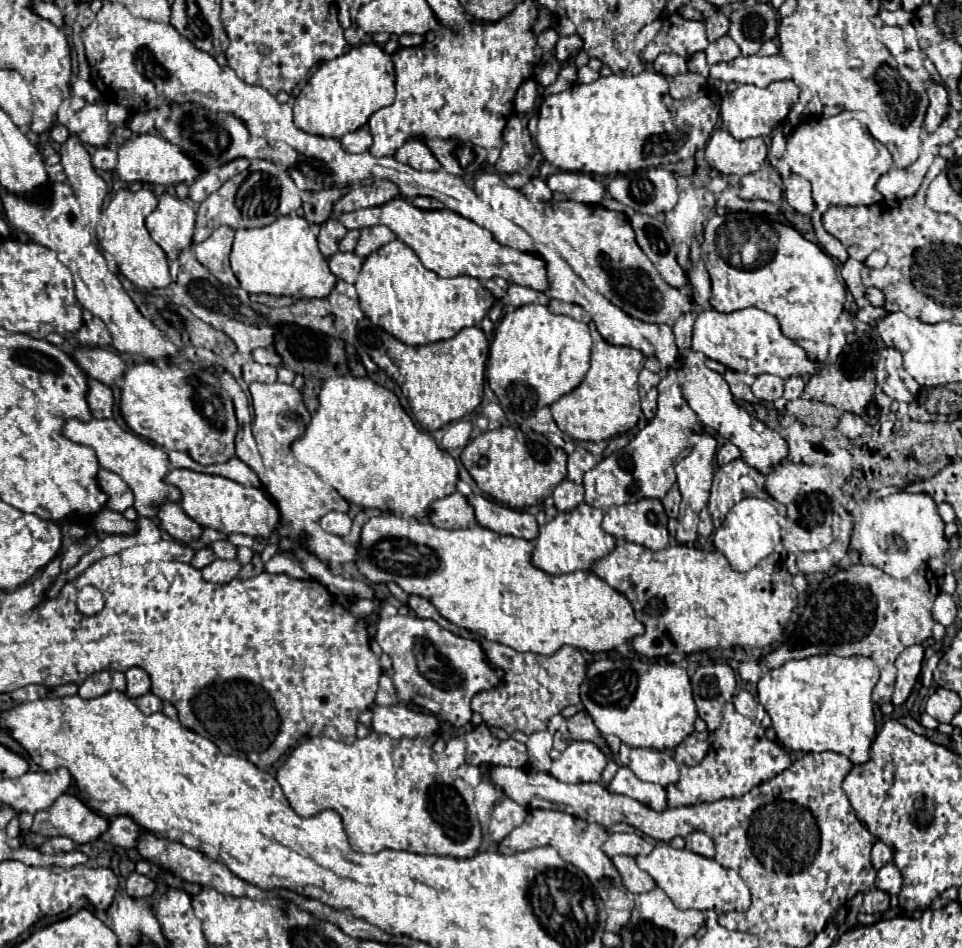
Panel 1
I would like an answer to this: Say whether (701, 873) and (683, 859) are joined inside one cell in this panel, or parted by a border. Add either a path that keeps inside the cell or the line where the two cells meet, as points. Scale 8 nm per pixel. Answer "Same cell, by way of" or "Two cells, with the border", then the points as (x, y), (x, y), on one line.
Same cell, by way of (691, 870)

